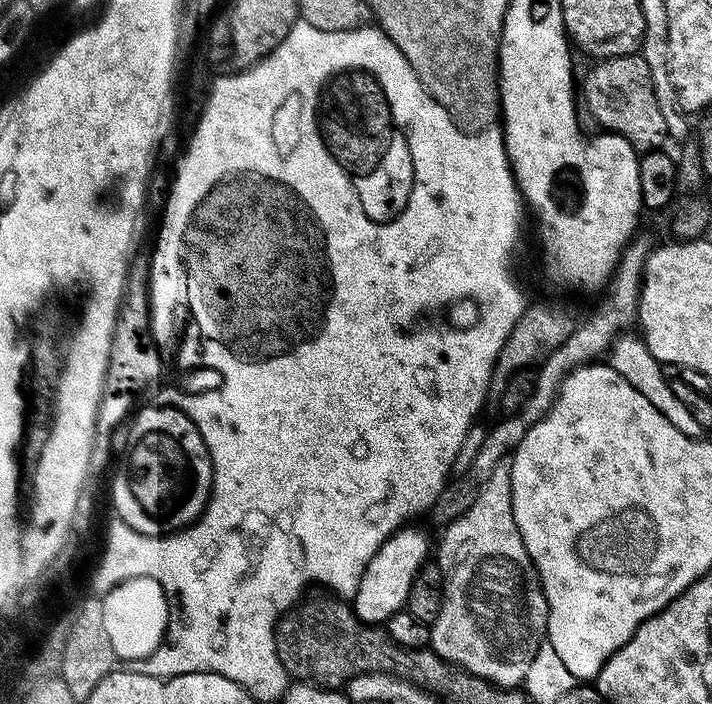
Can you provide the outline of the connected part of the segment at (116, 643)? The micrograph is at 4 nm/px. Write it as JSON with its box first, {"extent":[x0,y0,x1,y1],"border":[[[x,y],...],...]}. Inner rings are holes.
{"extent":[101,578,169,662],"border":[[[144,578],[111,585],[101,597],[102,619],[110,644],[119,661],[127,662],[149,657],[161,644],[169,617],[169,606],[162,586]],[[136,604],[136,608],[132,608]]]}

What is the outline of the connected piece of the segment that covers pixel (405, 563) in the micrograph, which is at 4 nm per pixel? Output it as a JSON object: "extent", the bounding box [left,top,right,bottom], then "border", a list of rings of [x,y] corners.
{"extent":[354,526,429,625],"border":[[[404,526],[393,532],[388,541],[376,551],[374,558],[370,558],[366,570],[360,575],[354,607],[357,618],[362,622],[383,625],[395,612],[407,605],[410,586],[429,559],[427,534],[412,527]]]}

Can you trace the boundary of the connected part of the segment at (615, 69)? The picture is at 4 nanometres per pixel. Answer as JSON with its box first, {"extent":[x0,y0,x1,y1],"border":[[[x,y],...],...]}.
{"extent":[582,54,669,153],"border":[[[639,54],[634,56],[611,56],[605,60],[596,60],[584,80],[582,78],[582,102],[588,106],[588,112],[601,125],[601,129],[613,132],[615,136],[626,138],[637,153],[655,152],[665,147],[664,140],[669,139],[658,98],[654,98],[654,82],[650,82],[650,70]]]}

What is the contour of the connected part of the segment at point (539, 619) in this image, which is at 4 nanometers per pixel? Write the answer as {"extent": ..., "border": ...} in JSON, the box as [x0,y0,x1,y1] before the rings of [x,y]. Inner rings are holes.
{"extent":[430,459,548,688],"border":[[[507,459],[494,466],[490,478],[481,486],[478,498],[474,498],[474,506],[441,532],[444,533],[440,536],[438,563],[444,579],[444,597],[442,610],[438,610],[438,618],[434,618],[430,626],[432,651],[446,658],[446,662],[489,680],[499,688],[520,688],[548,631],[548,603],[540,588],[540,576],[534,562],[530,554],[526,554],[522,534],[518,534],[518,522],[514,522],[512,469]]]}

